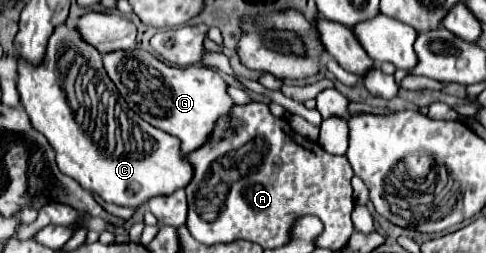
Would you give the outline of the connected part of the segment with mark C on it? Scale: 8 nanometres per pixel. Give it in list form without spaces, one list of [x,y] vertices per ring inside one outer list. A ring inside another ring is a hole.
[[[64,23],[64,25],[60,25],[60,27],[58,27],[58,29],[54,31],[54,35],[50,37],[50,41],[48,41],[48,51],[46,51],[46,57],[44,57],[44,61],[42,61],[42,63],[40,63],[38,67],[32,67],[32,65],[28,65],[26,61],[20,61],[20,63],[18,63],[18,93],[20,93],[20,101],[22,101],[22,105],[24,105],[24,109],[26,109],[26,113],[28,113],[28,117],[30,117],[30,123],[32,123],[32,127],[34,127],[36,131],[40,131],[40,133],[42,133],[42,135],[44,135],[44,137],[48,139],[48,143],[52,145],[52,149],[56,151],[56,163],[58,163],[58,167],[60,167],[60,171],[62,171],[64,175],[68,175],[68,177],[72,177],[72,179],[76,179],[76,181],[78,181],[78,183],[82,185],[82,189],[86,189],[86,191],[90,191],[90,193],[96,193],[96,195],[98,195],[98,197],[102,197],[102,199],[104,199],[106,203],[114,203],[114,205],[118,205],[118,207],[132,207],[132,209],[138,209],[138,207],[140,207],[142,203],[146,203],[146,201],[148,201],[148,199],[152,199],[152,197],[166,197],[168,193],[174,193],[176,189],[186,189],[186,185],[188,185],[188,181],[192,181],[192,165],[188,165],[188,159],[186,159],[186,155],[184,155],[184,153],[180,151],[180,139],[178,139],[178,137],[174,137],[174,135],[168,135],[168,133],[164,133],[164,131],[160,131],[160,129],[156,129],[156,127],[152,127],[150,123],[144,123],[144,121],[142,121],[142,119],[140,119],[140,117],[138,117],[138,115],[136,115],[136,113],[134,113],[134,111],[132,111],[132,109],[130,109],[130,107],[126,105],[126,101],[124,101],[122,97],[118,97],[118,91],[116,91],[116,87],[114,87],[114,83],[110,81],[110,77],[106,75],[106,71],[104,71],[104,69],[102,69],[100,65],[90,65],[90,69],[88,69],[88,73],[86,73],[86,75],[80,75],[80,69],[78,69],[78,73],[76,73],[76,91],[66,91],[66,87],[64,87],[64,85],[66,85],[66,79],[64,79],[64,75],[62,75],[62,67],[60,67],[60,65],[62,65],[62,57],[66,57],[66,55],[100,55],[100,53],[98,53],[98,51],[94,49],[94,47],[90,47],[88,43],[84,43],[84,41],[80,39],[80,35],[78,35],[78,33],[76,33],[76,31],[74,31],[74,29],[70,27],[70,25],[66,25],[66,23]],[[116,115],[118,115],[118,117],[120,117],[120,115],[122,115],[122,117],[128,117],[128,123],[132,125],[132,135],[134,135],[134,129],[138,131],[138,135],[134,137],[136,141],[134,141],[134,139],[130,139],[130,141],[124,141],[124,147],[122,147],[122,149],[118,149],[118,147],[116,147],[116,139],[118,139],[118,135],[116,135],[116,131],[122,131],[122,129],[120,129],[120,121],[118,121],[118,117],[116,117]]]

